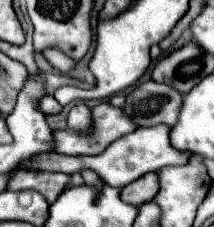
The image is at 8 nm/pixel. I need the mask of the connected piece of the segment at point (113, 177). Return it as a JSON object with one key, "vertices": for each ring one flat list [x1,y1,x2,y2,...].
{"vertices":[[153,126,153,128,137,128,129,136,121,136,119,140,109,144,97,156,59,156,59,154,47,152,47,154,31,156,29,160,25,160,21,164,29,166,29,168,37,168,37,170,65,172,65,174,75,174,75,172,81,172,81,170,89,168,89,170,97,172,97,176,105,184,115,186,115,188,123,188,123,186,135,182,137,178,149,174,149,172,159,172,165,166,185,164,189,156,191,156,189,152,179,152,179,150,171,148,171,144,169,144,169,128,167,126]]}

